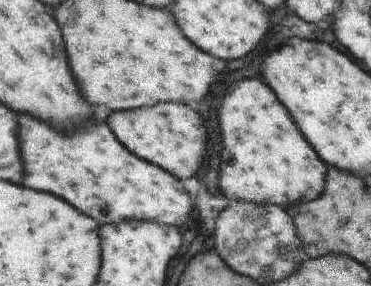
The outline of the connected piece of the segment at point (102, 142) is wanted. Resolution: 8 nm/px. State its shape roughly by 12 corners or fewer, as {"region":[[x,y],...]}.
{"region":[[22,114],[22,185],[102,224],[176,227],[180,179],[104,122],[60,134]]}

